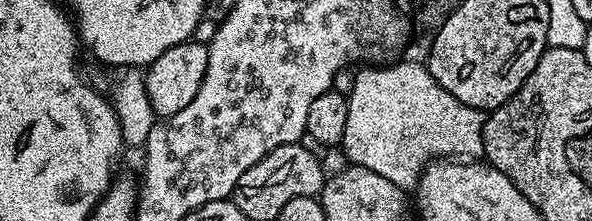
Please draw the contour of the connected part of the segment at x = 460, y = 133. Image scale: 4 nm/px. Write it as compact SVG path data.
M422 61L399 62L388 70L359 68L354 71L355 79L351 93L347 95L349 112L345 123L345 136L341 151L352 166L369 168L377 176L385 176L404 192L414 191L424 168L436 160L475 160L483 152L484 111L469 104L461 104L457 96L445 92L427 70Z

